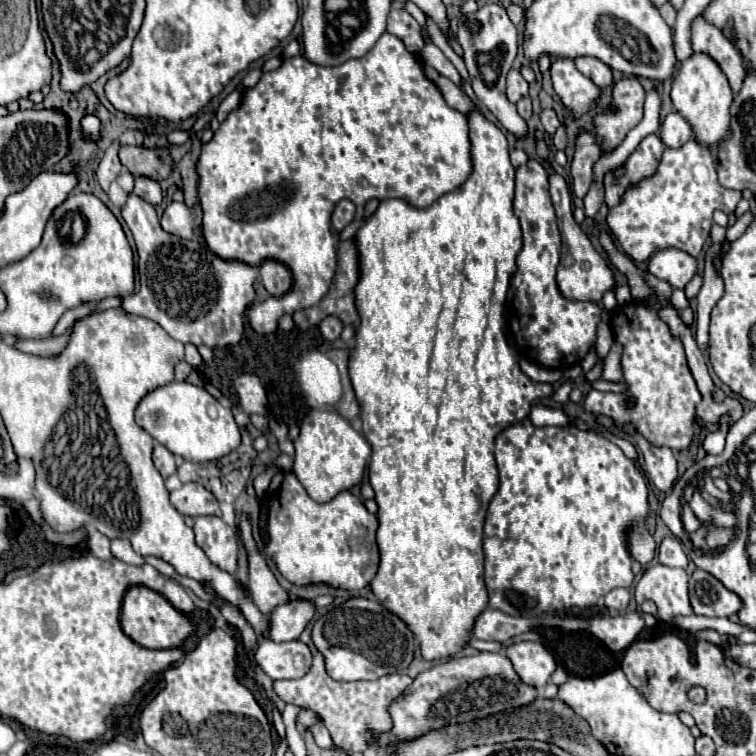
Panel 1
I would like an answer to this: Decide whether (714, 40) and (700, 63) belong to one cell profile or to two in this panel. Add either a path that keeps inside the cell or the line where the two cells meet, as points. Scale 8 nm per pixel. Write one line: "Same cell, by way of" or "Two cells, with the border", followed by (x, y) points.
Two cells, with the border (693, 52), (705, 52), (718, 62), (724, 74), (728, 77), (733, 95)

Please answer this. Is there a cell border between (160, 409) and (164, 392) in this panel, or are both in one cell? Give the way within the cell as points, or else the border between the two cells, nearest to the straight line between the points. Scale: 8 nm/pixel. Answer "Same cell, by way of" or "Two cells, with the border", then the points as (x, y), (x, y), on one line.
Same cell, by way of (160, 401)

